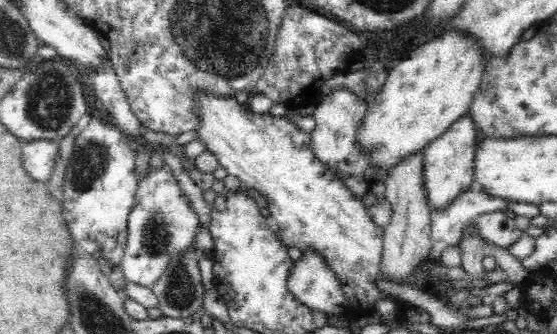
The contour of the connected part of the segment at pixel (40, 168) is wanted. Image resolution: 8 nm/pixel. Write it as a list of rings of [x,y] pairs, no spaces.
[[[54,140],[24,141],[21,148],[22,165],[33,180],[48,182],[56,165],[59,144]]]

